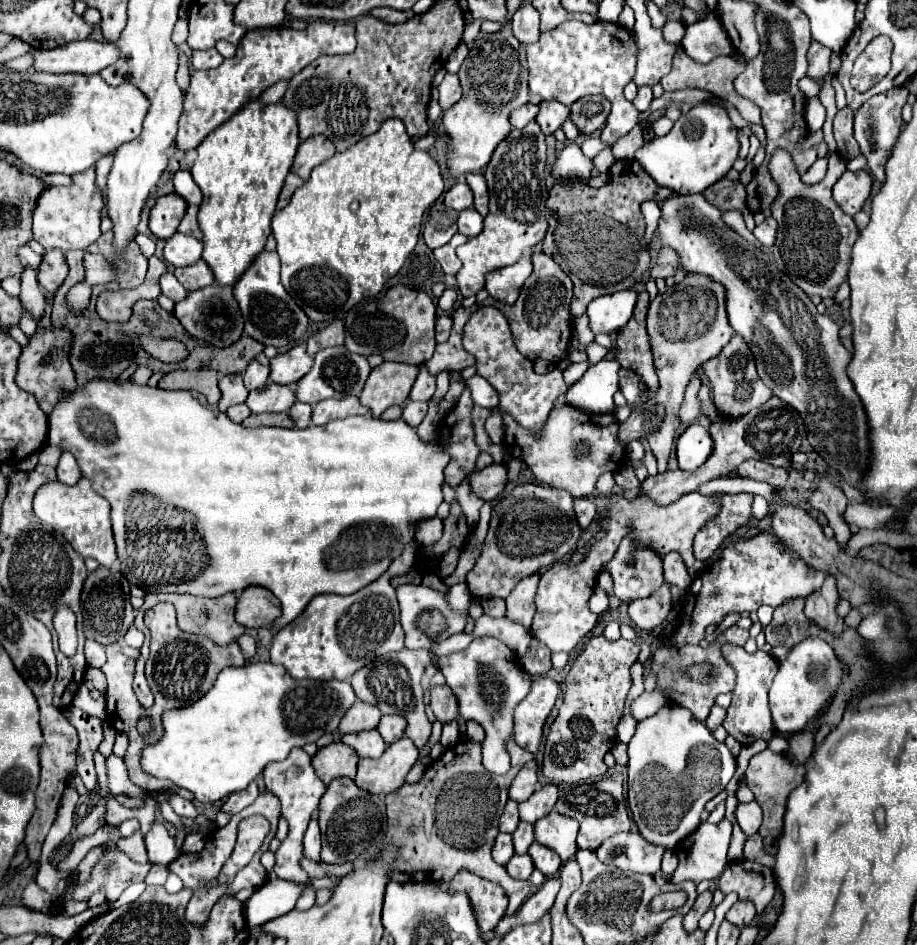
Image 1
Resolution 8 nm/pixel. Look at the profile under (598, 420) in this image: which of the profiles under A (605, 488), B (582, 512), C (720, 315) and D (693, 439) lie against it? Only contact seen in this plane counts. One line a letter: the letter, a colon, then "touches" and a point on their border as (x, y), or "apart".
A: touches (597, 480)
B: touches (584, 498)
C: touches (618, 438)
D: apart

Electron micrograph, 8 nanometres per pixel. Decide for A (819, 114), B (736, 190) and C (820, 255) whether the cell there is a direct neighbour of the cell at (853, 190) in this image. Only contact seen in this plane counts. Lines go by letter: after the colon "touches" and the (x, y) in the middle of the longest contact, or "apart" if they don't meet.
A: apart
B: apart
C: touches (835, 200)

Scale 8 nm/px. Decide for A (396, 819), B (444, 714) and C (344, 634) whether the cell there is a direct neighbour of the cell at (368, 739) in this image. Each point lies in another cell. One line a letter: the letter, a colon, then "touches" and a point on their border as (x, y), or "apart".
A: apart
B: apart
C: apart

